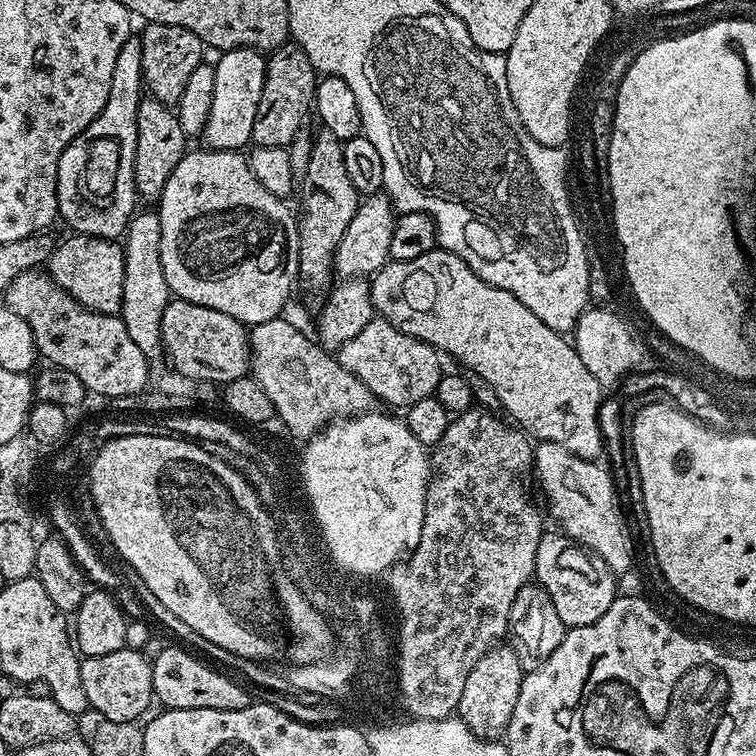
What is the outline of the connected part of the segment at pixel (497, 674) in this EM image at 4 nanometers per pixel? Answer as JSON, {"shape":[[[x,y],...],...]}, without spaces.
{"shape":[[[498,644],[490,648],[466,676],[465,689],[462,690],[462,698],[459,699],[456,711],[457,717],[480,739],[501,739],[514,712],[515,703],[518,702],[524,673],[511,645]]]}

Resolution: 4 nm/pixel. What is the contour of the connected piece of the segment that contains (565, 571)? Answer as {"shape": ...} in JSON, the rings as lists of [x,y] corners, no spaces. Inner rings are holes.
{"shape":[[[548,530],[541,536],[536,551],[534,580],[546,590],[546,594],[550,594],[550,602],[554,602],[558,618],[562,618],[568,628],[590,626],[590,622],[598,622],[598,618],[610,610],[618,595],[617,573],[610,571],[602,558],[592,555],[587,548],[559,530]]]}

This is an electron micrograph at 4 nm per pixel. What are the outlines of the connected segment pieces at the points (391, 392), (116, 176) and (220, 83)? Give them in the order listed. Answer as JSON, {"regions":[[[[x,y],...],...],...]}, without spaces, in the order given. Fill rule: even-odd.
{"regions":[[[[379,318],[366,322],[360,333],[343,344],[338,350],[338,359],[343,368],[371,390],[377,401],[385,400],[400,410],[407,410],[422,398],[435,396],[442,375],[442,356],[433,345],[404,334],[398,326],[390,326],[390,322]]],[[[129,38],[122,50],[118,50],[114,78],[110,78],[110,94],[106,97],[106,106],[102,106],[102,114],[74,137],[58,158],[58,216],[72,227],[69,229],[73,233],[119,241],[128,231],[128,221],[138,208],[134,150],[138,142],[138,106],[145,92],[142,46],[139,39]]],[[[229,48],[219,53],[220,61],[214,64],[214,102],[210,102],[210,118],[206,118],[206,126],[202,133],[207,147],[212,150],[243,149],[252,138],[254,117],[258,114],[258,98],[262,98],[262,82],[266,82],[266,66],[268,65],[265,53],[255,48]]]]}

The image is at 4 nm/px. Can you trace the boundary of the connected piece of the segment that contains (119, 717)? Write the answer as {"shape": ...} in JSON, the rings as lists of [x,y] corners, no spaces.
{"shape":[[[122,647],[114,650],[114,654],[89,656],[81,659],[80,673],[91,711],[106,714],[114,722],[139,721],[139,716],[154,704],[152,665],[141,651]]]}

